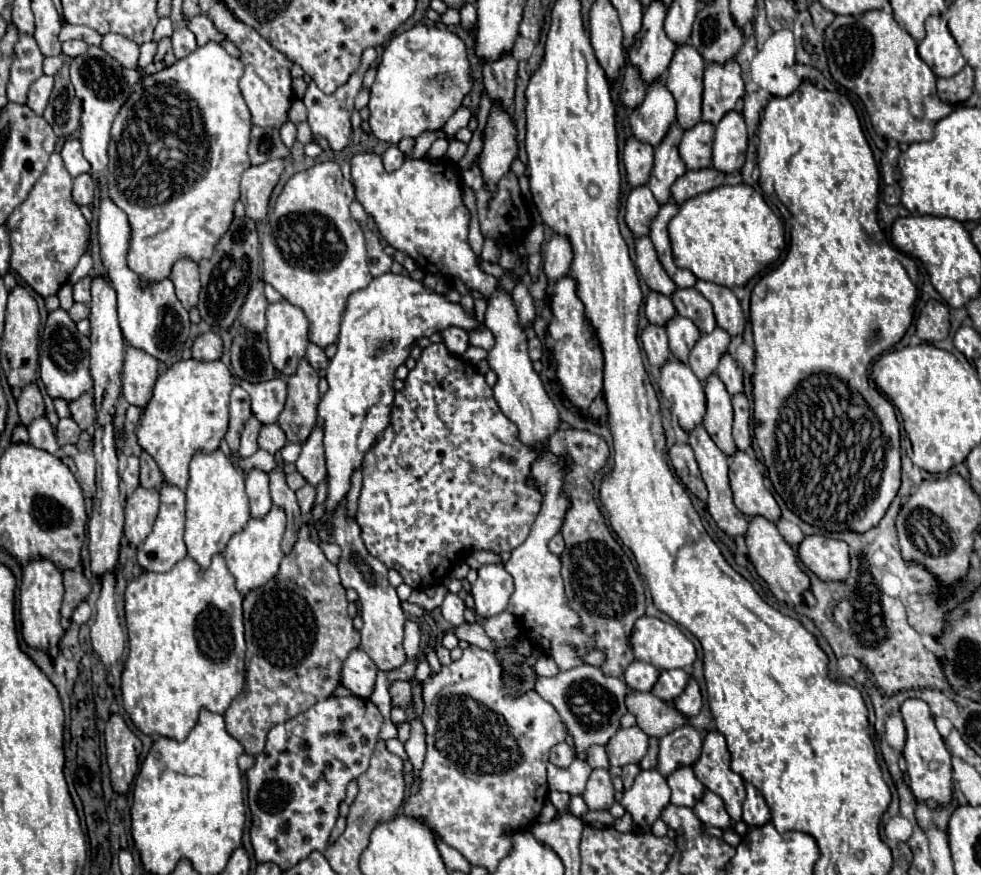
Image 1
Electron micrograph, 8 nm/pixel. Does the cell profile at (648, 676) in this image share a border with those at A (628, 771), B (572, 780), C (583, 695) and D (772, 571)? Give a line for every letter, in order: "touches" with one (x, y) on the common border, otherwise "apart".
A: apart
B: apart
C: touches (627, 683)
D: apart

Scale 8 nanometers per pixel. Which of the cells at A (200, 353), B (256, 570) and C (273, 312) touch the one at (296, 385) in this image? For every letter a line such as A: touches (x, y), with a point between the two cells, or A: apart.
A: apart
B: apart
C: touches (296, 369)

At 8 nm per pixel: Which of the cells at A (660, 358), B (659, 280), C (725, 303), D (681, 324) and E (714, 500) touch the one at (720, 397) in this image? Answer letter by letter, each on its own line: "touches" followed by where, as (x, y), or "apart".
A: apart
B: apart
C: apart
D: apart
E: touches (714, 441)

